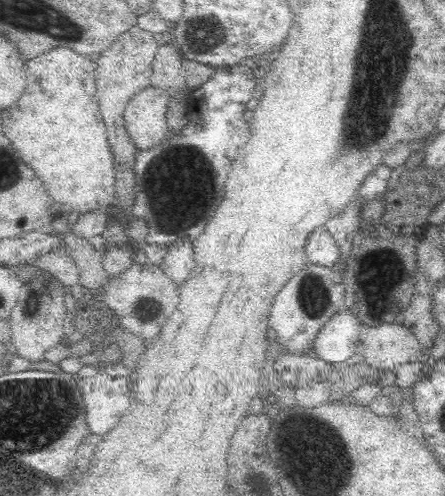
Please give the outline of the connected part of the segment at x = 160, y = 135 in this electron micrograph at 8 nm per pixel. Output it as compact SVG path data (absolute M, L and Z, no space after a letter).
M149 84L127 101L123 123L138 150L158 146L170 136L165 116L169 99L162 89Z

